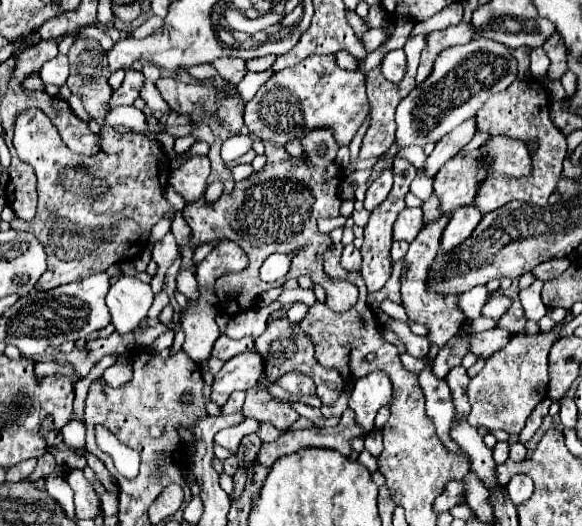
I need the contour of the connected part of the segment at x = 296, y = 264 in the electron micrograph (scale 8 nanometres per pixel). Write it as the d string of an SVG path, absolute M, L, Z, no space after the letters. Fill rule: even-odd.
M316 129L310 131L302 139L302 147L306 153L318 153L318 147L324 145L328 149L326 153L326 165L320 161L314 161L312 167L306 167L300 159L286 161L286 163L266 163L266 167L260 173L250 175L246 181L236 183L234 191L230 195L222 195L214 205L206 205L204 199L186 205L184 207L184 219L192 229L192 243L182 247L182 267L188 267L194 271L192 255L194 247L200 243L208 243L212 239L226 237L228 241L238 243L246 255L248 255L248 267L238 274L224 275L215 284L215 295L222 307L230 313L240 313L250 307L254 307L254 299L272 287L280 287L286 279L308 275L314 283L323 287L326 299L330 301L330 309L336 313L344 313L352 309L358 301L358 288L346 279L330 279L324 273L323 255L332 243L328 235L322 235L316 227L316 219L322 217L338 217L342 199L338 197L338 187L342 183L342 169L336 165L336 151L338 145L332 139L330 129ZM304 247L300 255L296 255L290 263L290 271L286 277L282 277L276 283L264 283L258 277L260 265L266 261L272 253L292 253L294 249Z

